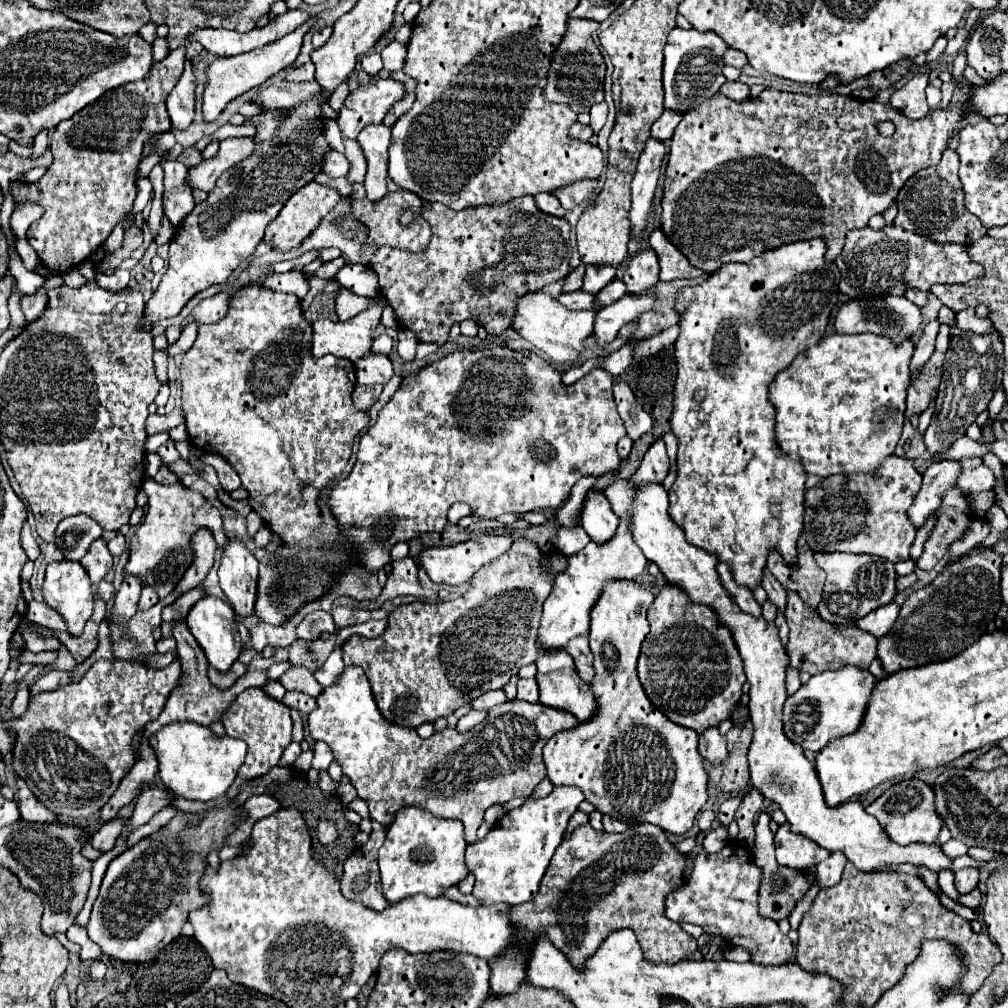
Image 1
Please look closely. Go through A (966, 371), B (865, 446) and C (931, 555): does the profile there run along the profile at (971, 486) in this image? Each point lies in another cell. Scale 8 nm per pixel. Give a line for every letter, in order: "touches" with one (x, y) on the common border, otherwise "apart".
A: apart
B: apart
C: touches (960, 490)

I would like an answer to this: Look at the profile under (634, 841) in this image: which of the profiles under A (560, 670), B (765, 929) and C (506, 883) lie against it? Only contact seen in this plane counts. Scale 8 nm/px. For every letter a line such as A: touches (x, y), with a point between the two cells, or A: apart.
A: apart
B: touches (664, 905)
C: touches (542, 877)

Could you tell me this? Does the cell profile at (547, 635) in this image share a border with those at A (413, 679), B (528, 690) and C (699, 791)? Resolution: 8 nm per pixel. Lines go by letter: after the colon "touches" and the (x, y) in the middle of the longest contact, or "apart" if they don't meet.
A: touches (541, 612)
B: apart
C: touches (600, 595)

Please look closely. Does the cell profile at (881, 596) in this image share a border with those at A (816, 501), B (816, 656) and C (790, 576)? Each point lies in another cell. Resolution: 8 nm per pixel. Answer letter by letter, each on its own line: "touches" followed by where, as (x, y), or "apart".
A: touches (856, 553)
B: touches (833, 622)
C: touches (824, 581)

